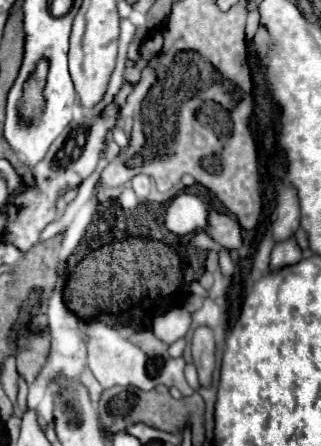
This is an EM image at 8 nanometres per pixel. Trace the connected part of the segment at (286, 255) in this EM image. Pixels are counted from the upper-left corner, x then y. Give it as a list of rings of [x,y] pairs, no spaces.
[[[290,237],[288,241],[278,241],[272,249],[272,261],[270,261],[270,269],[280,269],[284,265],[292,265],[298,263],[302,259],[302,249],[298,247],[296,239]]]

